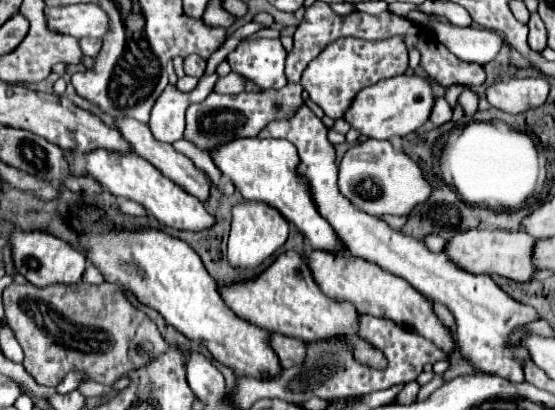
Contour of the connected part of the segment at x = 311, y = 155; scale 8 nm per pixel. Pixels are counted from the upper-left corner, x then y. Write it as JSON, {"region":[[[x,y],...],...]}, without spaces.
{"region":[[[303,103],[292,118],[274,120],[270,122],[258,136],[260,138],[284,138],[290,140],[300,156],[300,176],[304,176],[306,186],[312,192],[312,200],[316,210],[330,222],[338,240],[344,244],[344,250],[352,256],[360,256],[378,264],[386,272],[404,278],[410,282],[418,292],[430,296],[432,300],[444,304],[456,318],[458,324],[458,352],[466,362],[472,364],[474,370],[484,374],[498,374],[512,382],[524,382],[522,374],[522,358],[528,358],[526,350],[516,342],[514,346],[506,346],[508,334],[532,320],[538,320],[538,314],[532,306],[516,302],[508,296],[488,274],[472,274],[446,258],[444,252],[436,254],[426,248],[426,244],[418,238],[406,236],[400,230],[390,228],[384,220],[368,216],[356,210],[350,200],[346,200],[336,186],[338,166],[336,166],[336,152],[334,146],[326,138],[328,128],[322,124],[320,118],[314,116],[309,107]]]}

